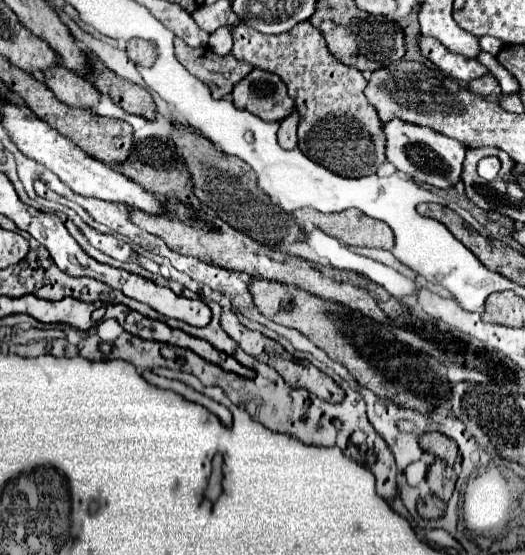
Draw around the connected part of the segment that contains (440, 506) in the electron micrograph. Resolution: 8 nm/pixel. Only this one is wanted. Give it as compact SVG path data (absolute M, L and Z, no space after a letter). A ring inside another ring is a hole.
M434 495L426 497L426 499L422 501L422 507L418 507L418 511L422 513L422 517L426 517L426 519L438 519L438 517L442 517L442 515L444 515L444 509L446 509L444 501L440 501L440 499L434 497Z

